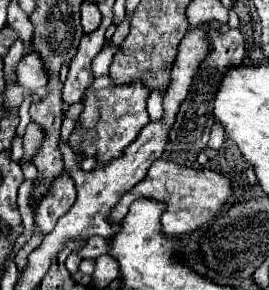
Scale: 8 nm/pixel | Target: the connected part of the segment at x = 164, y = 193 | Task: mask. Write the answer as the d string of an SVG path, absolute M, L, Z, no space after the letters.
M155 160L147 172L147 176L133 186L127 194L123 194L121 202L115 206L113 214L111 214L111 222L121 222L131 206L131 202L135 202L137 198L157 198L161 202L167 204L165 214L161 216L161 224L165 234L191 234L197 228L213 222L213 218L217 218L217 214L225 212L225 206L229 202L229 198L233 198L233 188L231 188L231 180L229 176L215 172L215 170L195 170L195 168L187 168L169 160Z

